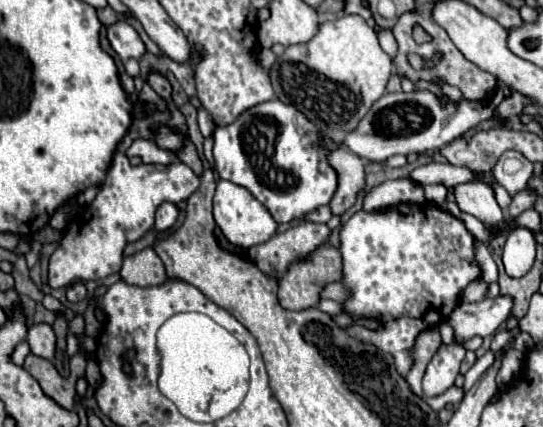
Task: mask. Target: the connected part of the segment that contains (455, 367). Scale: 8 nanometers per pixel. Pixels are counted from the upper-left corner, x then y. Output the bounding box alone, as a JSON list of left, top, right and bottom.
[423,344,465,396]

